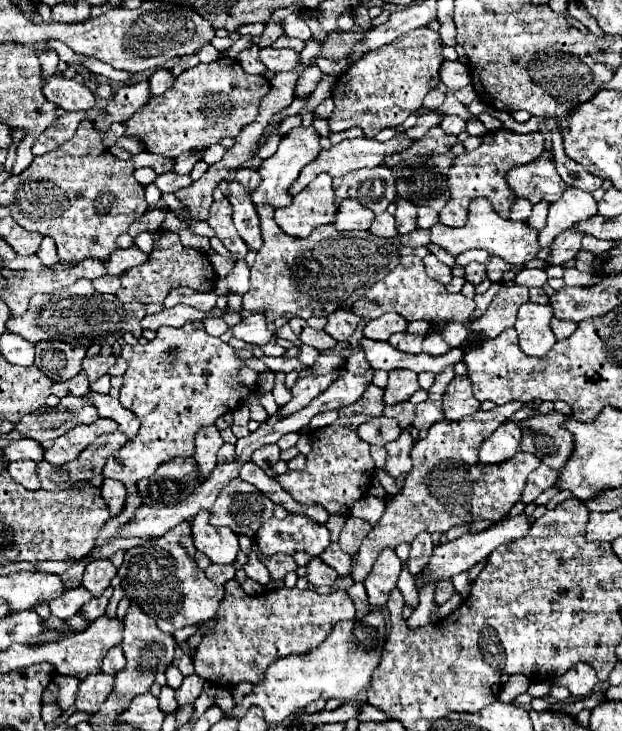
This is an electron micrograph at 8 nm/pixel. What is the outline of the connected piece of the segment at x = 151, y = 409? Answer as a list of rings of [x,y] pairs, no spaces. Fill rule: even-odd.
[[[202,322],[184,324],[180,328],[162,326],[156,338],[148,344],[128,346],[122,352],[128,368],[122,376],[120,402],[140,420],[136,440],[128,440],[120,450],[108,456],[102,476],[120,480],[128,488],[126,508],[120,516],[108,520],[100,530],[96,546],[106,544],[122,524],[134,518],[134,510],[142,504],[136,490],[138,480],[156,472],[162,462],[176,456],[190,458],[194,454],[194,436],[200,428],[212,426],[216,418],[236,410],[244,400],[258,390],[258,372],[250,370],[232,346],[216,336],[210,336]]]

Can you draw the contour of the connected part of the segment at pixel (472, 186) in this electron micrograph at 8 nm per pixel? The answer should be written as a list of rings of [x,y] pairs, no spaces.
[[[504,128],[486,132],[482,144],[472,152],[460,154],[454,166],[450,168],[448,172],[450,200],[440,212],[440,222],[446,226],[464,226],[468,220],[468,208],[476,198],[488,198],[494,212],[498,212],[498,216],[502,218],[508,218],[510,206],[514,202],[514,194],[508,190],[508,184],[504,182],[504,174],[510,170],[510,166],[520,166],[536,160],[542,154],[542,150],[544,150],[544,138],[540,132],[516,134]]]

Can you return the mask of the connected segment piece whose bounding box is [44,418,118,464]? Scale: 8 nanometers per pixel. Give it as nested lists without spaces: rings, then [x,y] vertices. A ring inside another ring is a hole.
[[[98,418],[94,424],[78,424],[76,428],[68,430],[64,436],[54,440],[54,446],[44,452],[44,458],[50,464],[64,464],[74,460],[90,442],[94,442],[100,434],[118,430],[118,424],[108,418]]]

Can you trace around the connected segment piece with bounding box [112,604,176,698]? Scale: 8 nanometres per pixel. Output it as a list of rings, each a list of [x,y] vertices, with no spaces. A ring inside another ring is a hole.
[[[132,604],[124,616],[122,650],[126,656],[126,668],[114,676],[114,690],[112,692],[118,698],[132,698],[132,696],[148,692],[150,684],[154,682],[154,676],[156,676],[156,666],[168,668],[170,662],[174,660],[174,646],[176,646],[176,642],[172,640],[172,636],[160,632],[156,622],[150,616],[146,616],[136,604]]]

